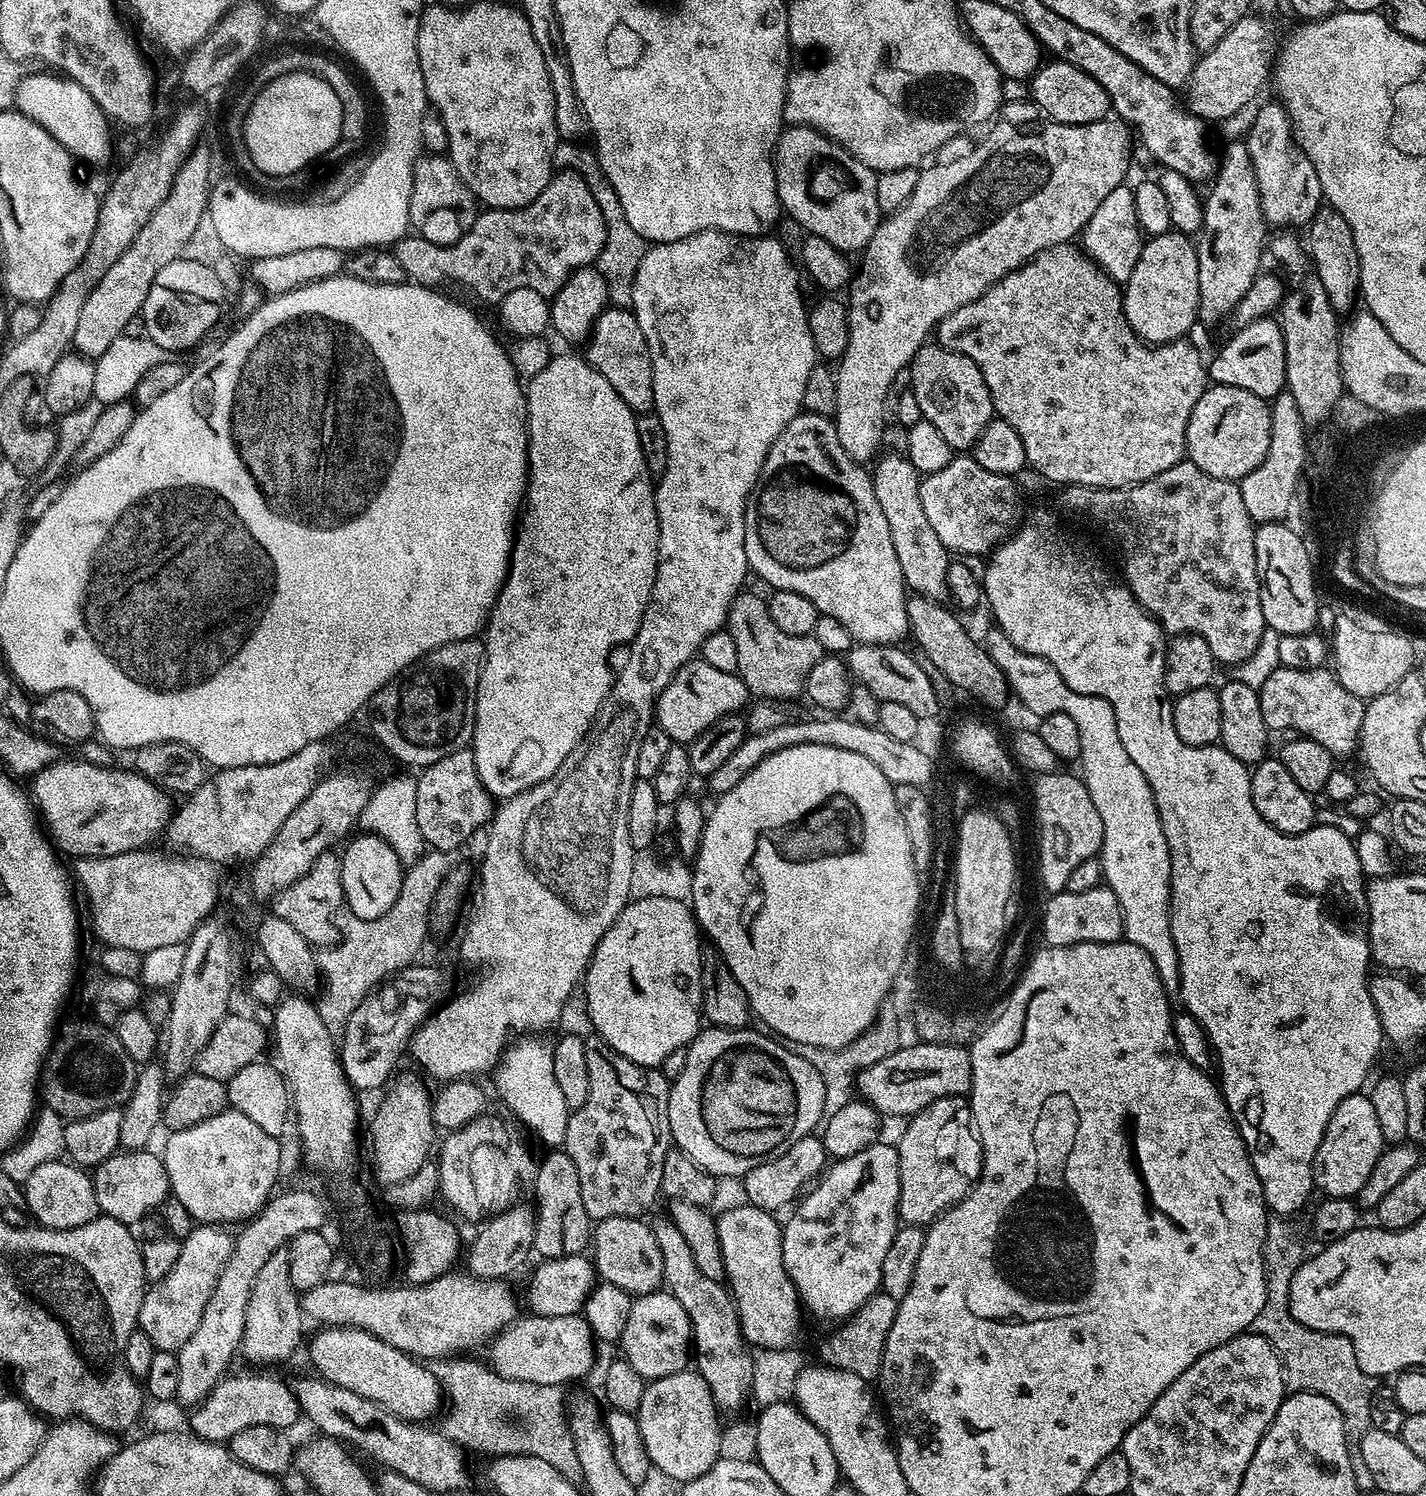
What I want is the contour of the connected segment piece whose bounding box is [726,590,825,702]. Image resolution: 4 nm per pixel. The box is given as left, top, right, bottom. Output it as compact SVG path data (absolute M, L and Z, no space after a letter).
M741 590L728 607L726 631L734 638L738 653L738 675L753 697L762 700L789 702L803 693L804 683L814 666L825 655L818 638L786 634L770 618L768 601L762 595L755 596L749 590Z

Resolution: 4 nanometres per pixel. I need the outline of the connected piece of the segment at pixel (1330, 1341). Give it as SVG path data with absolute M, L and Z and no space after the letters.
M1280 1218L1268 1222L1268 1241L1264 1244L1268 1293L1266 1306L1262 1306L1262 1314L1255 1322L1255 1331L1272 1343L1272 1349L1280 1357L1287 1387L1292 1392L1313 1392L1330 1398L1342 1414L1349 1437L1359 1438L1370 1427L1370 1398L1378 1387L1377 1381L1360 1369L1347 1336L1312 1330L1292 1316L1288 1309L1288 1287L1294 1270L1305 1260L1306 1251L1303 1242L1292 1236L1284 1224L1287 1223Z

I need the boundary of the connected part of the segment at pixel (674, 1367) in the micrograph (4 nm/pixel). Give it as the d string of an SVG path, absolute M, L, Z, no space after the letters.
M668 1291L647 1292L646 1295L633 1299L630 1318L626 1318L626 1330L621 1334L618 1344L622 1349L623 1359L628 1360L630 1366L634 1366L634 1370L644 1376L645 1381L651 1382L670 1374L678 1374L690 1364L690 1318L686 1318L686 1310L682 1310L678 1298L671 1296Z

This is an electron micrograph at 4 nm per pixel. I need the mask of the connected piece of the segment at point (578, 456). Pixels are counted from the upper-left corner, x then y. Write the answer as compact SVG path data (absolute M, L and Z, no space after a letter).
M556 354L544 370L527 381L524 401L528 415L528 489L524 491L524 502L512 541L512 563L508 566L508 576L482 633L484 658L480 666L480 681L476 691L476 724L472 728L470 745L478 778L493 798L517 796L527 788L533 788L538 782L550 779L591 730L600 708L612 693L614 668L612 672L612 664L608 659L619 644L631 645L638 634L638 626L642 626L642 618L654 590L660 545L654 477L648 471L644 451L638 443L637 413L632 412L630 406L622 402L622 398L618 398L618 390L614 390L614 386L610 386L610 382L606 382L606 378L602 378L602 374L598 374L598 370L594 370L594 366L590 366L583 355Z

